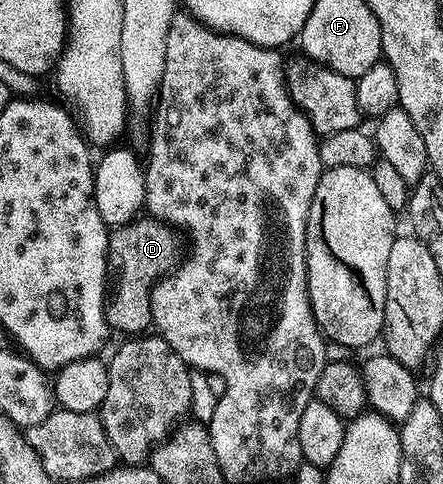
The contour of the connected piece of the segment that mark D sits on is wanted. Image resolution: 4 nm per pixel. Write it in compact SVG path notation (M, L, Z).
M139 218L111 231L111 261L118 263L119 260L122 263L118 285L115 288L113 285L106 310L106 323L115 333L142 334L151 327L153 314L150 295L159 281L171 275L180 264L177 235L179 233L167 221L153 218Z

